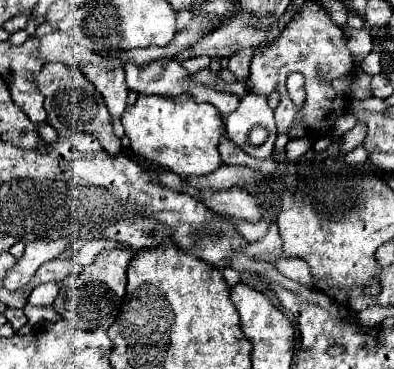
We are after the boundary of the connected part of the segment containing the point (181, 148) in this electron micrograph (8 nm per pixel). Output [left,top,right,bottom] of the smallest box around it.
[121,92,223,178]

